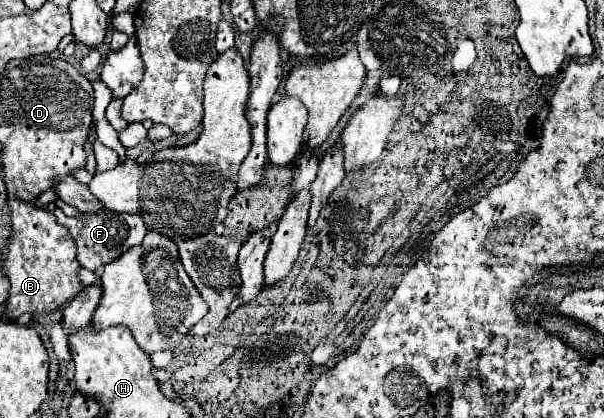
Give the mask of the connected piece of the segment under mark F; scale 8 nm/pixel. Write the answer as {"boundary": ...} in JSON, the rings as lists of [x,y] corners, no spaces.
{"boundary":[[[49,204],[46,208],[72,234],[72,240],[78,246],[78,262],[80,262],[80,266],[84,266],[84,268],[88,268],[92,272],[98,272],[108,262],[114,262],[120,254],[124,254],[124,250],[128,250],[132,246],[140,246],[140,242],[144,240],[144,236],[148,232],[146,224],[140,218],[140,214],[118,214],[118,212],[110,212],[110,210],[102,208],[96,214],[82,214],[82,218],[68,218],[55,205]]]}

